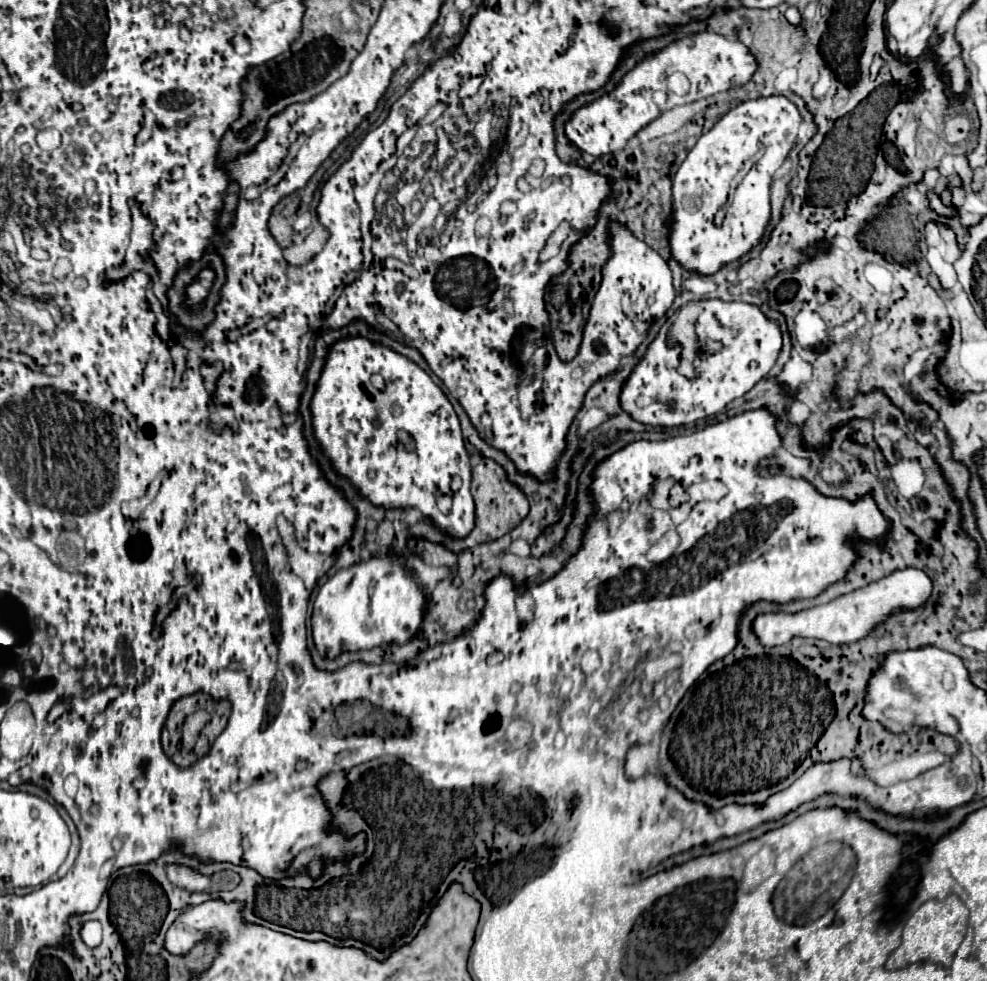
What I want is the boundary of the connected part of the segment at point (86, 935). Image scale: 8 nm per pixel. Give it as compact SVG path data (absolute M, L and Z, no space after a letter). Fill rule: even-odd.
M97 920L83 924L81 936L83 936L83 940L85 940L85 944L87 944L89 948L99 946L99 942L101 942L101 924L99 924Z

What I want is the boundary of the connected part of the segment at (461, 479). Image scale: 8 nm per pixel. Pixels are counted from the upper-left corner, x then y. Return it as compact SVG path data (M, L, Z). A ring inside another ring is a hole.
M345 338L329 348L323 376L319 378L317 390L311 400L311 412L313 412L313 430L319 444L323 446L323 452L329 456L333 466L343 476L347 476L369 502L385 508L391 508L391 504L399 504L401 508L415 506L425 516L429 516L437 526L445 528L451 536L461 538L473 530L471 526L475 524L475 504L469 492L471 464L469 452L465 450L461 438L459 418L451 402L443 394L443 390L415 362L365 338ZM373 374L383 376L383 380L387 382L385 390L375 390L375 386L371 384ZM401 430L409 432L415 450L407 450L399 442L397 432ZM369 470L375 470L377 476L369 478ZM439 492L451 494L453 498L453 508L449 514L443 514L437 508L435 498Z

